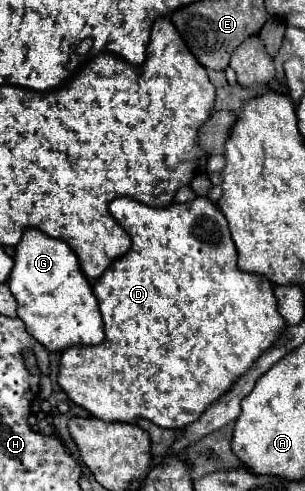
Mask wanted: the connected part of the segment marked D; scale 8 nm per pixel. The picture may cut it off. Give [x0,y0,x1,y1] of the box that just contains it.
[58,197,286,429]

